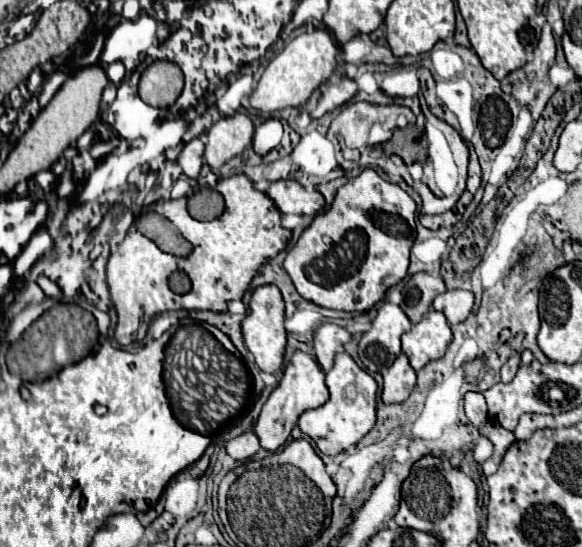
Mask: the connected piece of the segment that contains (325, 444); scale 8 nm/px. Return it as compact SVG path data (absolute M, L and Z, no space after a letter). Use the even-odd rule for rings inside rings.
M339 352L335 356L335 366L327 372L327 388L329 400L313 410L307 410L299 418L299 428L317 444L323 454L335 456L351 446L355 446L373 426L375 426L375 410L377 410L377 382L371 374L357 366L357 362L347 354Z

